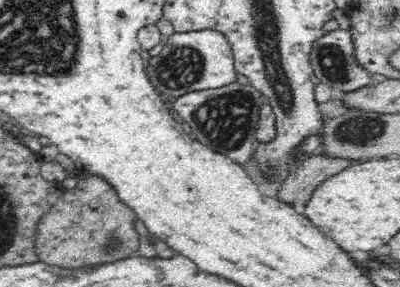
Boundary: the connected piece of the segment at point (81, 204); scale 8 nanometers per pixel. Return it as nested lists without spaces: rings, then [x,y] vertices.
[[[87,175],[87,180],[79,180],[78,185],[71,191],[65,190],[57,198],[58,201],[50,207],[48,212],[39,220],[40,228],[37,230],[35,252],[39,260],[55,266],[85,266],[95,262],[111,262],[127,256],[127,252],[139,248],[139,235],[133,229],[136,214],[125,206],[118,198],[117,193],[109,186],[105,179],[96,175]]]

